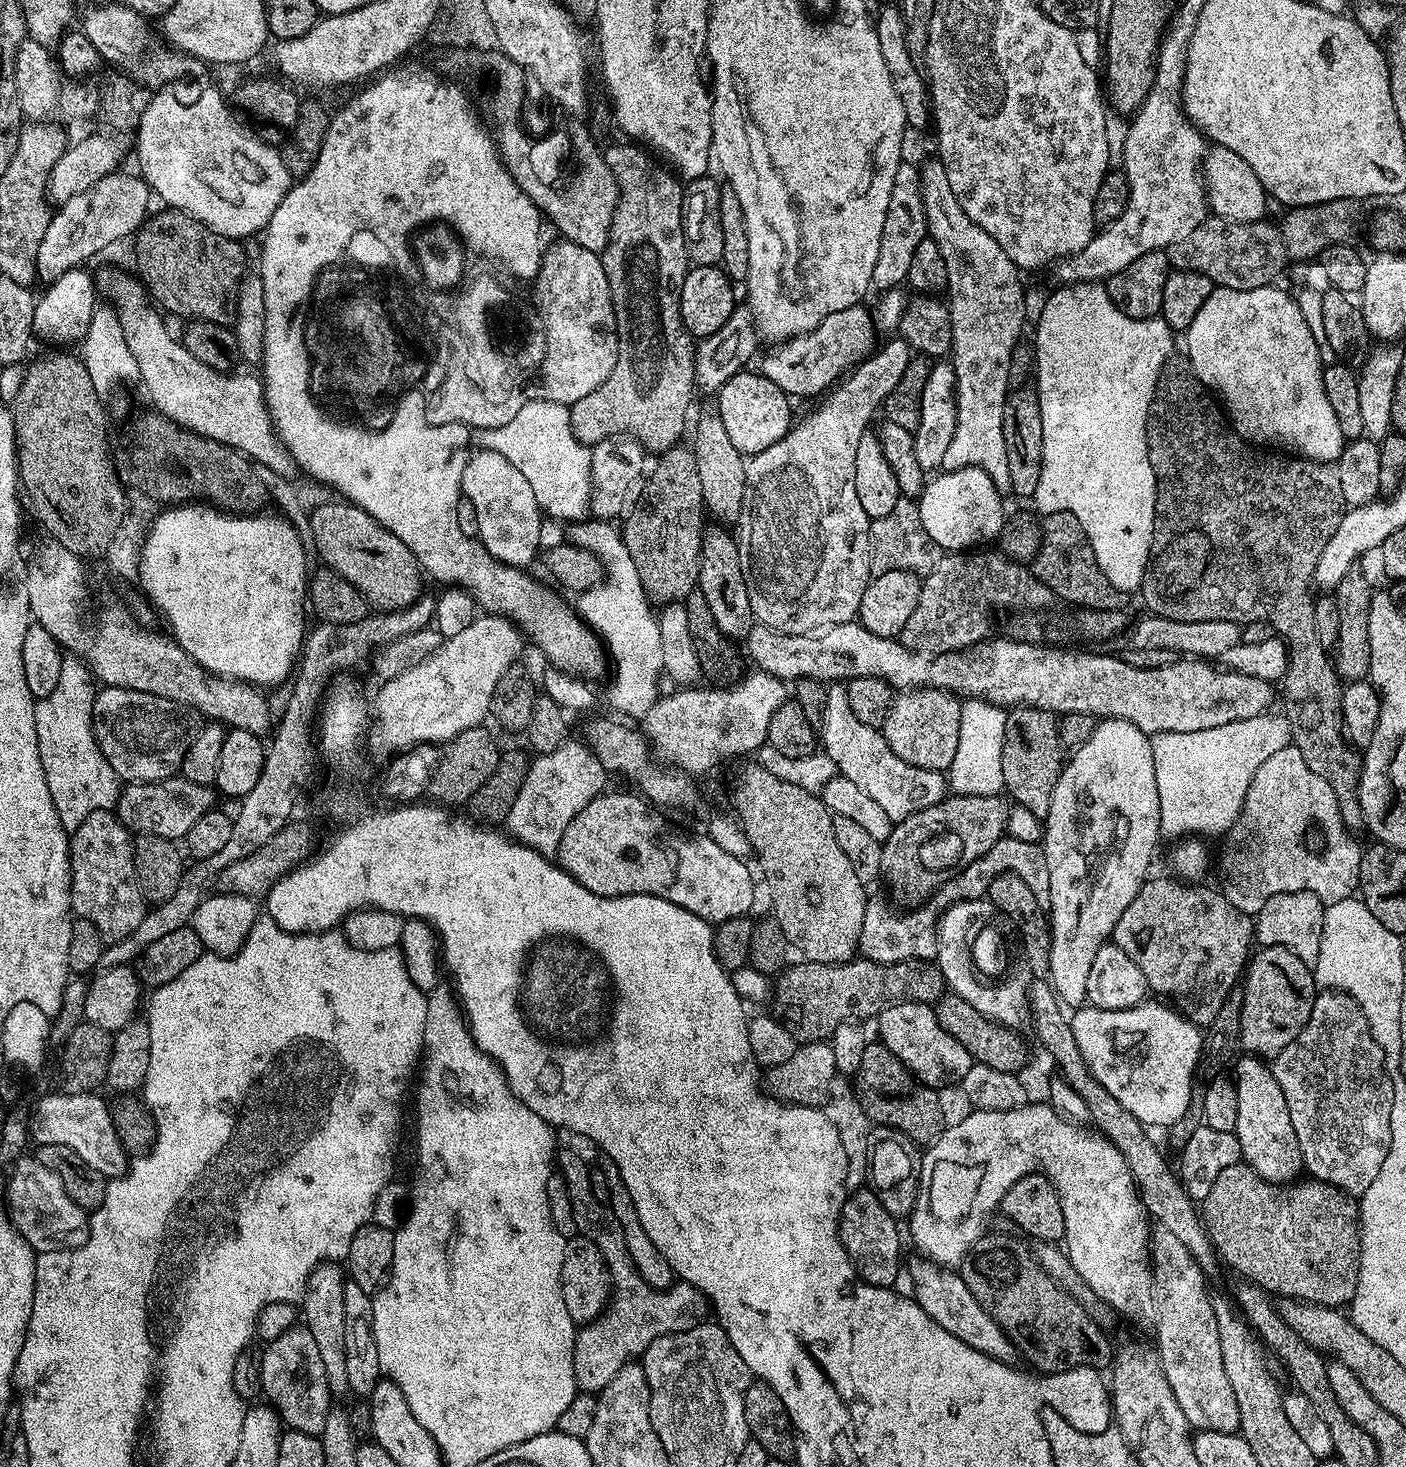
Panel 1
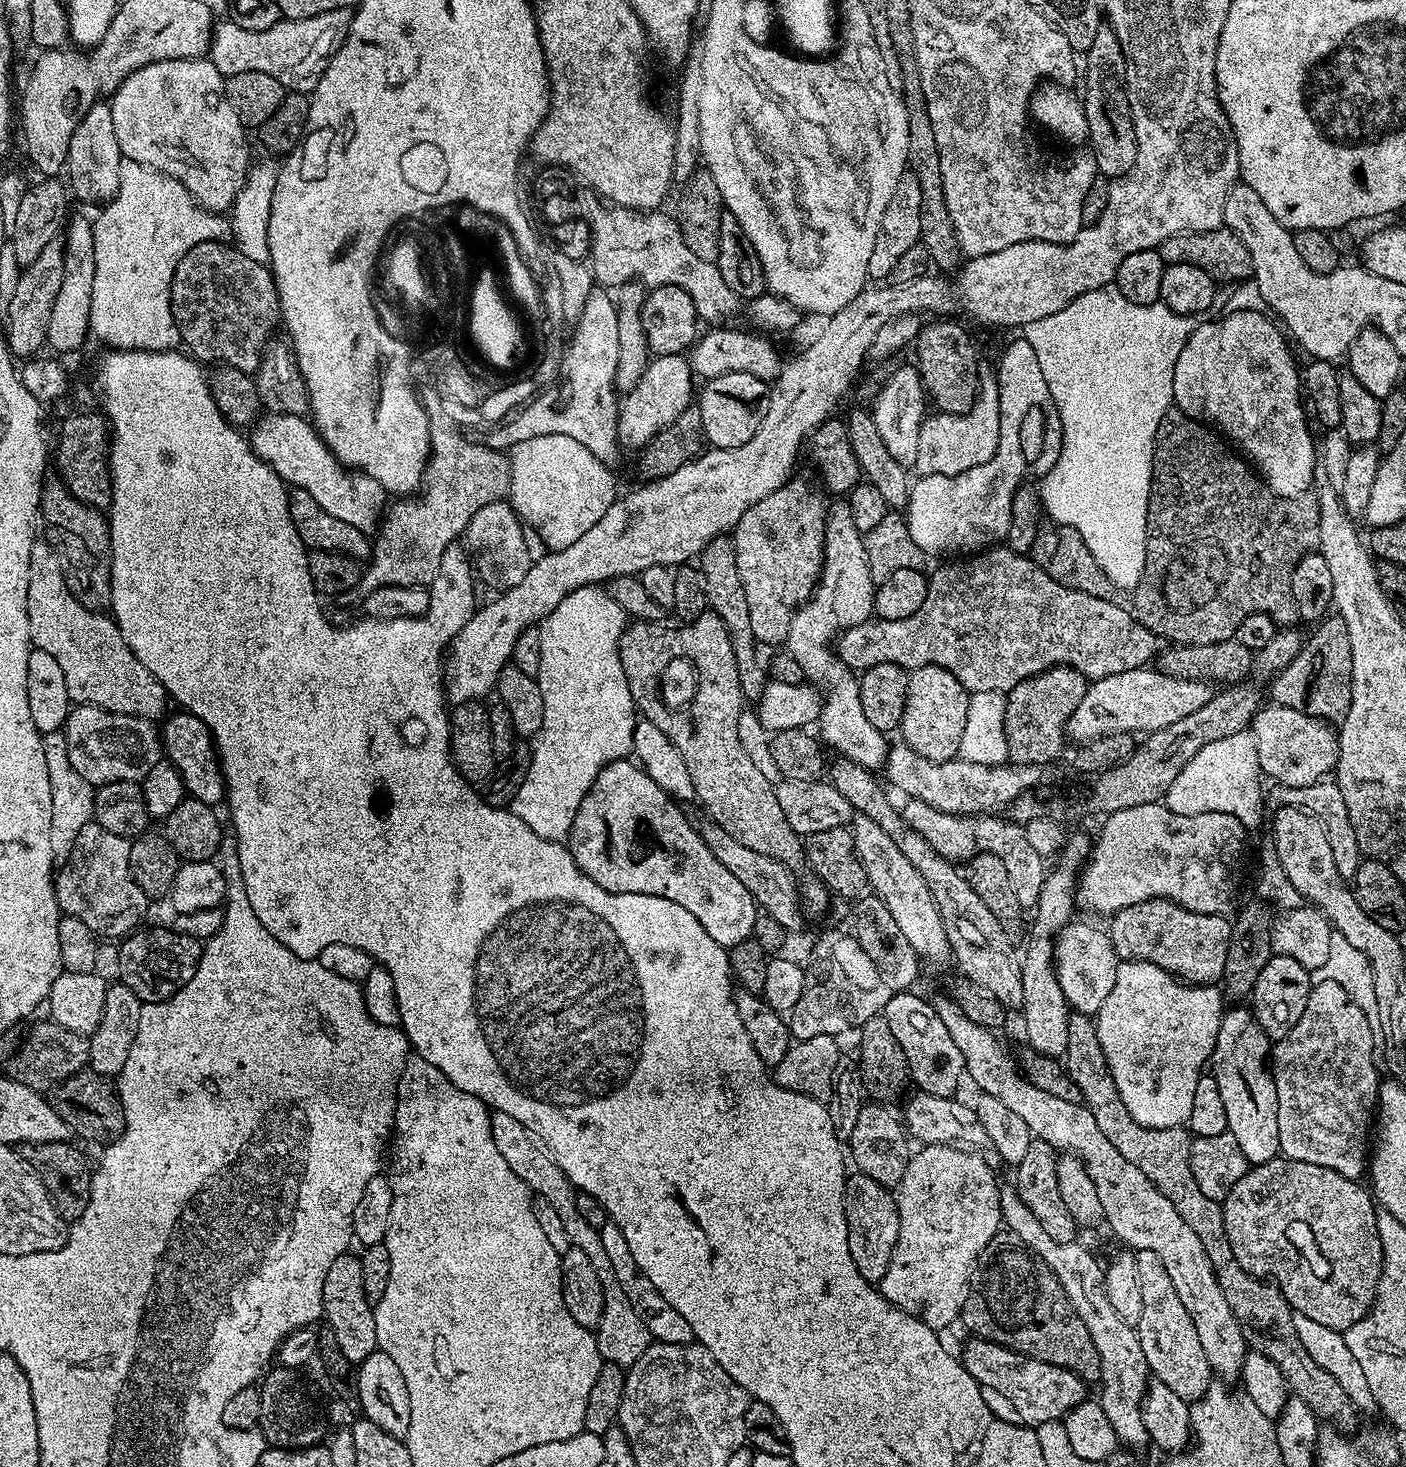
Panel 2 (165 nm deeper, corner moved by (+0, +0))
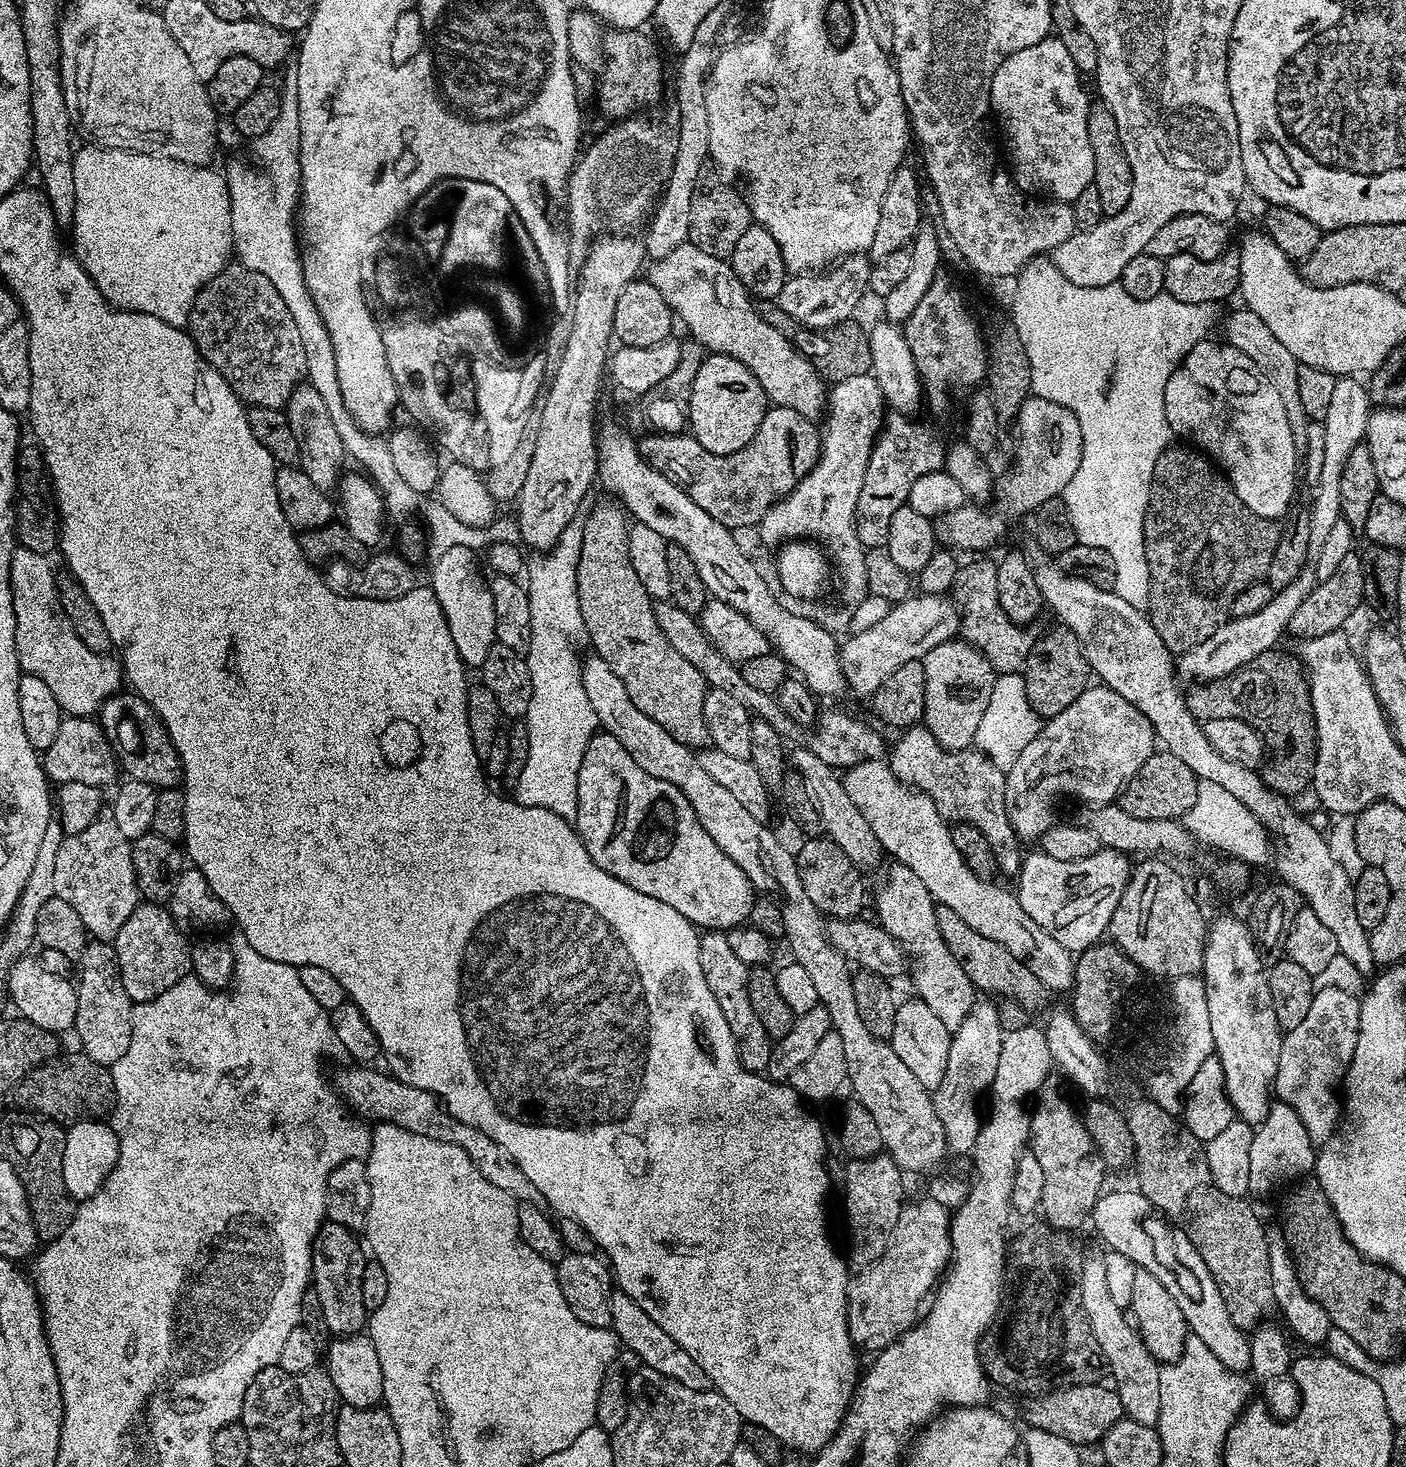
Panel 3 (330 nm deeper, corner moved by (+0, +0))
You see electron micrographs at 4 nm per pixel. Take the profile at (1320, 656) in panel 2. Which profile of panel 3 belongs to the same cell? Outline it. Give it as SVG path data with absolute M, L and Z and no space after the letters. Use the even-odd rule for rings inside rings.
M1276 650L1265 652L1220 680L1197 683L1193 687L1196 689L1187 693L1186 699L1188 709L1201 722L1214 718L1240 718L1255 722L1254 727L1270 753L1262 772L1264 782L1281 796L1292 798L1295 792L1307 793L1312 783L1316 761L1316 723L1312 721L1312 703L1301 661L1278 653Z

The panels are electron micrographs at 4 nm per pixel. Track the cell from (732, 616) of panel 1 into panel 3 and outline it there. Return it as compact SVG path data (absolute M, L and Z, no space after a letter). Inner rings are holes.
M619 503L600 504L582 521L584 533L576 571L576 589L578 590L578 606L582 610L584 632L592 643L591 651L622 678L622 686L626 686L626 694L630 694L630 702L646 714L662 730L669 732L674 739L687 744L693 750L700 750L709 743L706 730L706 718L702 714L706 683L703 674L686 662L682 655L667 644L666 634L659 629L653 612L654 601L646 594L642 582L638 582L638 574L634 574L634 566L630 566L628 553L629 521Z

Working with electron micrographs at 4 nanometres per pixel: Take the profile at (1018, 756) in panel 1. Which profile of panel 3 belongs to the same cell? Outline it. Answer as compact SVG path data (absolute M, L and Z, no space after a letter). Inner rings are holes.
M1055 626L1045 636L1035 637L1032 649L1024 660L1022 675L1026 686L1026 698L1041 718L1057 716L1074 698L1078 698L1089 687L1090 669L1088 659L1074 633L1063 626Z

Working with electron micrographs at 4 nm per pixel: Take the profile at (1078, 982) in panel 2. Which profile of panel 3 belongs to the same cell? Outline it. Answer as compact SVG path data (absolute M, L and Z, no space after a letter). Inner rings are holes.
M866 759L860 764L849 767L843 773L844 789L846 794L850 794L850 802L858 806L862 818L870 822L870 830L878 838L881 849L885 853L892 855L891 859L897 864L910 866L918 878L922 878L922 883L926 885L926 890L930 890L933 900L941 908L954 910L970 930L982 934L982 938L994 938L998 946L1006 946L1014 958L1018 958L1035 974L1041 982L1053 993L1071 989L1076 982L1076 966L1074 963L1073 953L1062 947L1046 932L1040 928L1026 910L1019 904L1019 898L1015 891L1007 892L1004 888L999 888L993 881L988 878L982 878L970 870L970 866L958 854L958 846L954 846L954 838L949 821L934 806L934 802L924 792L917 792L915 788L899 780L888 767L883 759Z

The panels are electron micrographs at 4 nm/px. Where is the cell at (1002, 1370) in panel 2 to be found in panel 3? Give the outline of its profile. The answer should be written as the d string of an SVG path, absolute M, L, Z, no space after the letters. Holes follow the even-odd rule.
M1104 1382L1076 1384L1073 1388L1045 1392L1029 1400L1032 1401L1028 1404L1029 1421L1027 1423L1031 1427L1041 1428L1050 1434L1058 1434L1058 1438L1066 1438L1066 1442L1077 1446L1099 1445L1105 1434L1119 1420L1125 1419L1124 1407L1118 1398L1115 1387Z

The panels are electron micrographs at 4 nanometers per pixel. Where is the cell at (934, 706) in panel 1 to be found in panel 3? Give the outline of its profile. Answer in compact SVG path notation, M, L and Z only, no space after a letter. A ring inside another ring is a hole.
M953 638L934 646L924 656L926 670L926 706L924 707L923 727L928 728L930 734L938 742L938 746L946 752L960 752L964 748L971 748L976 743L978 725L982 723L982 713L990 702L990 690L994 690L997 673L990 666L981 652L972 644L967 644L963 638Z

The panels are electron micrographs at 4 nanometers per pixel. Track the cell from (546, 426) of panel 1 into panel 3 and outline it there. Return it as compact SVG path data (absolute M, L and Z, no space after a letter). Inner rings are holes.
M569 526L560 531L560 536L556 539L556 543L547 549L537 560L527 561L526 576L528 572L528 582L526 581L526 589L528 592L530 606L530 624L532 631L530 634L529 646L526 653L528 661L528 669L530 670L530 682L532 683L532 693L530 694L530 706L526 723L528 725L528 757L526 758L526 766L522 766L522 774L518 778L518 782L514 786L514 798L522 806L538 806L542 810L550 810L550 814L558 814L566 821L575 821L576 811L578 810L578 770L582 766L582 754L586 754L586 746L590 742L590 738L596 735L598 731L598 721L594 714L594 706L590 706L590 698L586 698L586 686L582 686L582 678L580 677L581 657L576 657L576 652L572 649L572 636L581 635L584 632L584 619L582 618L582 610L578 606L578 590L576 589L576 571L578 570L578 558L580 557L580 547L582 546L583 527Z

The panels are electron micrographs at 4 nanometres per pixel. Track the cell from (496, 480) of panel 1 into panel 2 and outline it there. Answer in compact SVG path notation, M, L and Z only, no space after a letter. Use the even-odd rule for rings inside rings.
M495 500L482 506L482 510L478 510L470 518L466 531L466 548L470 553L475 575L479 579L481 576L495 590L518 586L518 582L526 578L528 568L533 562L533 557L528 556L528 540L524 537L524 532L526 533L525 525L511 503Z

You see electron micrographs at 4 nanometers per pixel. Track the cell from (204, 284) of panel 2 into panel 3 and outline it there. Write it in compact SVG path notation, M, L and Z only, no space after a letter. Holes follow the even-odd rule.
M229 263L202 286L192 303L186 331L195 340L200 357L236 391L245 405L283 409L296 385L305 379L306 350L289 307L265 275L248 270L240 263Z

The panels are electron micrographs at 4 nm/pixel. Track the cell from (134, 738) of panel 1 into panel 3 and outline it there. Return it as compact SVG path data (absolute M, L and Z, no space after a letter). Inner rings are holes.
M68 716L61 719L58 735L47 752L43 753L42 763L44 775L56 786L66 782L86 782L86 786L103 789L104 784L117 783L118 761L113 745L104 737L99 723L87 716Z

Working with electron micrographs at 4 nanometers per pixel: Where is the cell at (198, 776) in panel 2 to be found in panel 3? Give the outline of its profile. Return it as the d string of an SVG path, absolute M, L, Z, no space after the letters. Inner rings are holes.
M117 694L100 705L98 723L104 737L114 745L116 759L123 775L129 780L153 784L157 790L177 787L184 779L180 755L170 742L170 734L156 712L140 696Z

